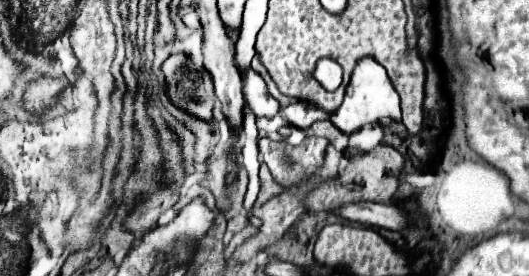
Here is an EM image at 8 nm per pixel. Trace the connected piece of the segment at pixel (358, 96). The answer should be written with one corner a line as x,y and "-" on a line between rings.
362,57
354,71
352,71
352,79
346,87
346,95
344,101
340,105
338,111
334,111
330,115
330,121
342,131
342,133
354,133
358,129
362,129
364,125
376,123
378,119
392,119
392,121
400,121
402,119
402,111
400,111
400,97
398,93
392,89
392,83
386,75
386,69
374,61
372,57

